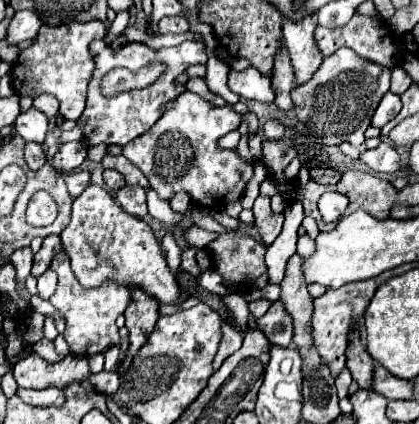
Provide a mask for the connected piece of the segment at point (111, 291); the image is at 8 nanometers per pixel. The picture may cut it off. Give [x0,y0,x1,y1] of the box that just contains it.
[51,251,131,357]

